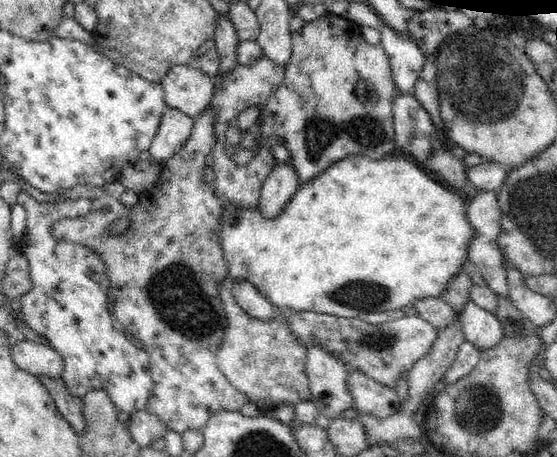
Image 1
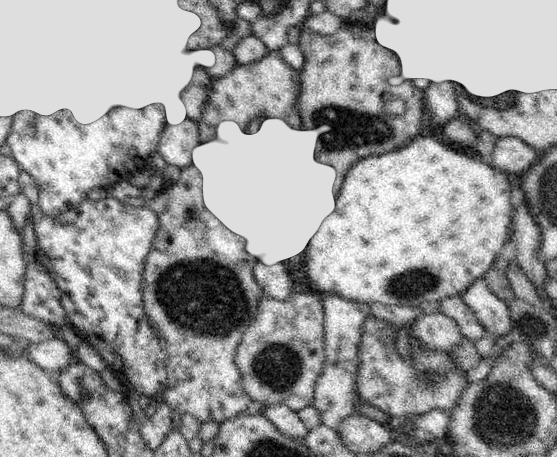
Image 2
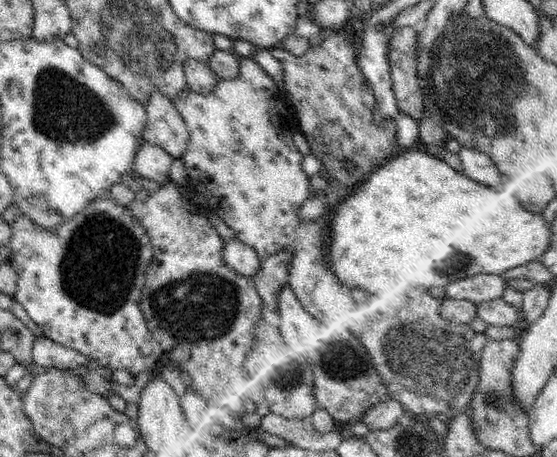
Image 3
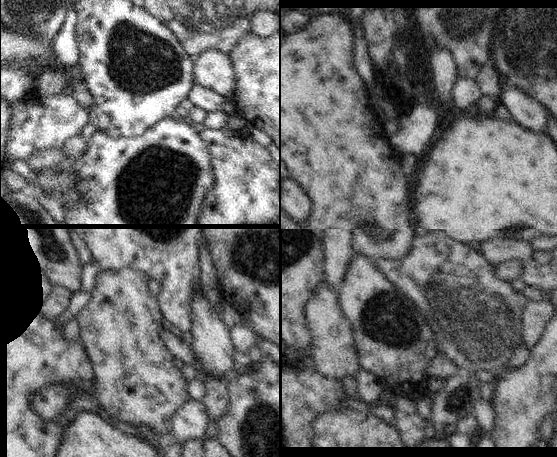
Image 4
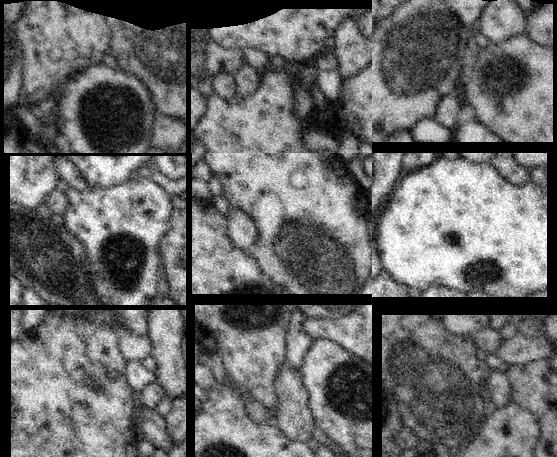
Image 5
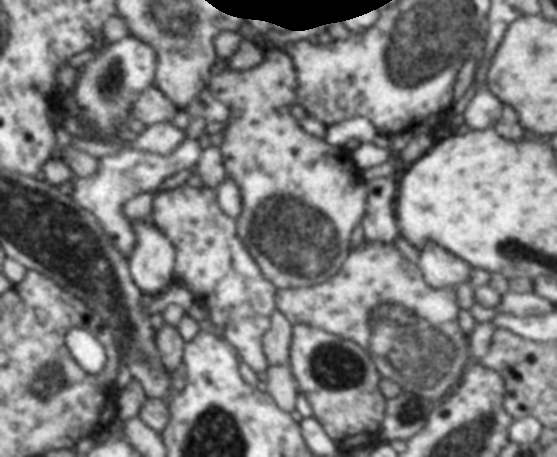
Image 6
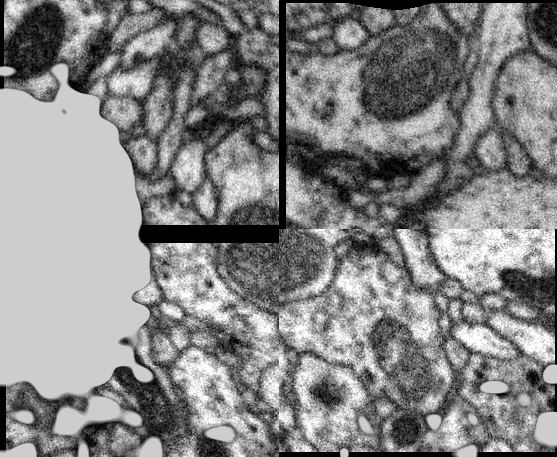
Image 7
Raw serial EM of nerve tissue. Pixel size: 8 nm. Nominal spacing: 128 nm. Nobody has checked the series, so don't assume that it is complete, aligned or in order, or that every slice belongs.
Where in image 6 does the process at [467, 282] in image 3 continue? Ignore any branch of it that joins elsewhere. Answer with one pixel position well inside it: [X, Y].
[444, 271]

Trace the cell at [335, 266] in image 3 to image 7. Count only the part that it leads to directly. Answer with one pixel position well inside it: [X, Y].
[504, 232]

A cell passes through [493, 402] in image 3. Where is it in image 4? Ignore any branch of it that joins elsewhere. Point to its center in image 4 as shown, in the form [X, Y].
[535, 317]

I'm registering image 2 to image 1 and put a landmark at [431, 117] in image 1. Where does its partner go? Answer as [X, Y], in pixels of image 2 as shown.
[450, 105]

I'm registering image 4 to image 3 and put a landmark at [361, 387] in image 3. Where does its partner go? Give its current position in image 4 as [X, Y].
[411, 347]

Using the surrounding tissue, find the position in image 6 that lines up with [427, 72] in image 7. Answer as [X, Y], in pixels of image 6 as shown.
[437, 43]

